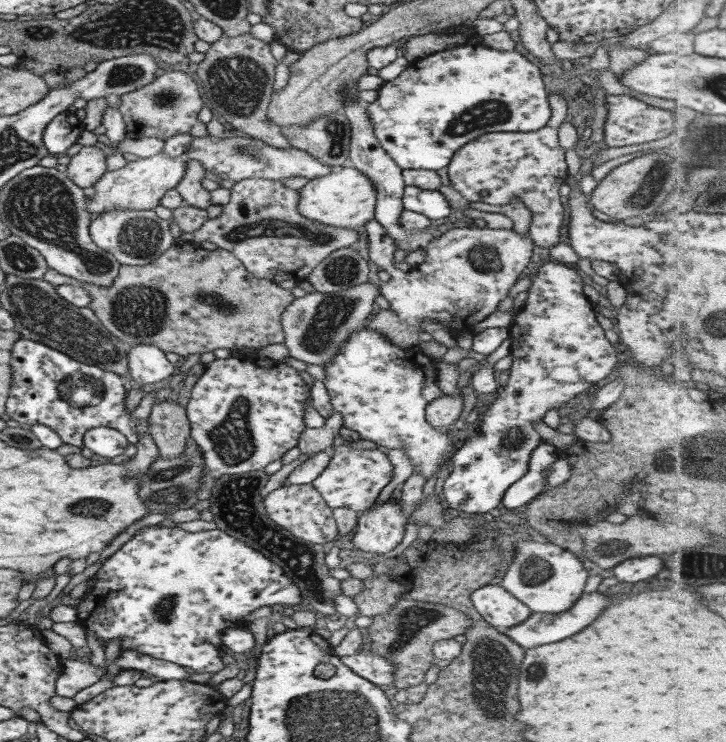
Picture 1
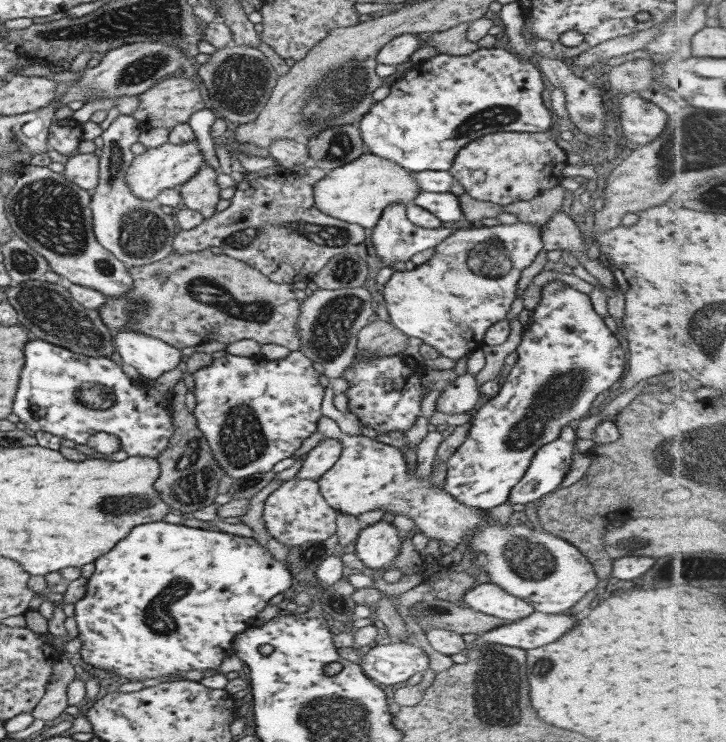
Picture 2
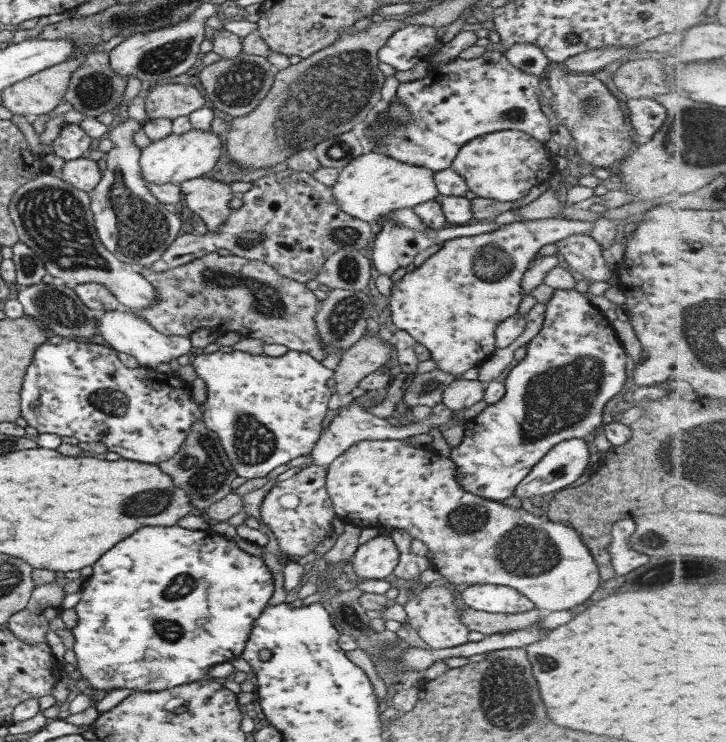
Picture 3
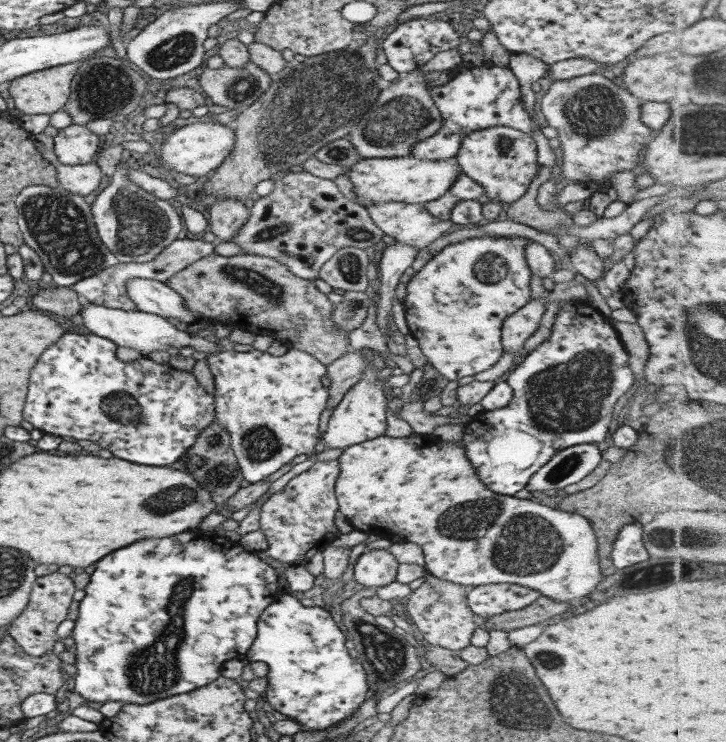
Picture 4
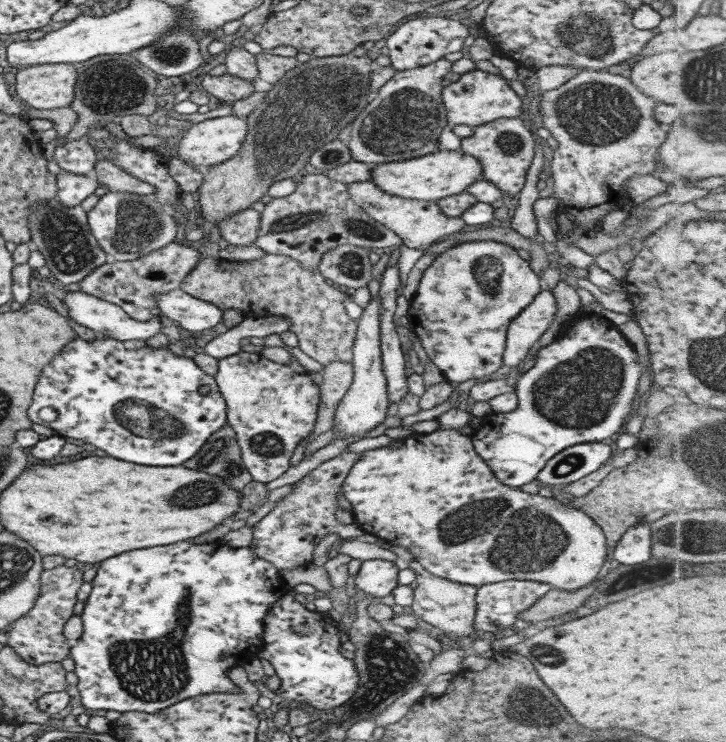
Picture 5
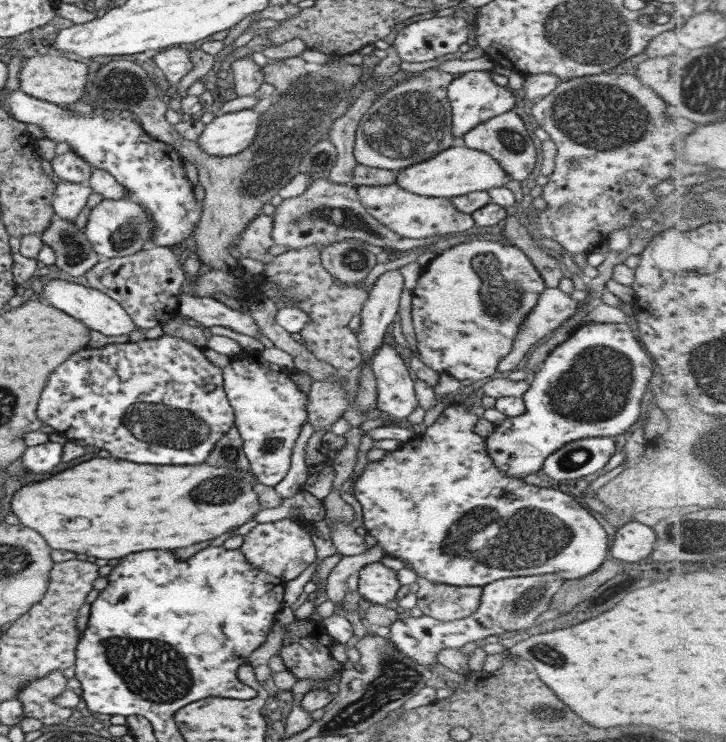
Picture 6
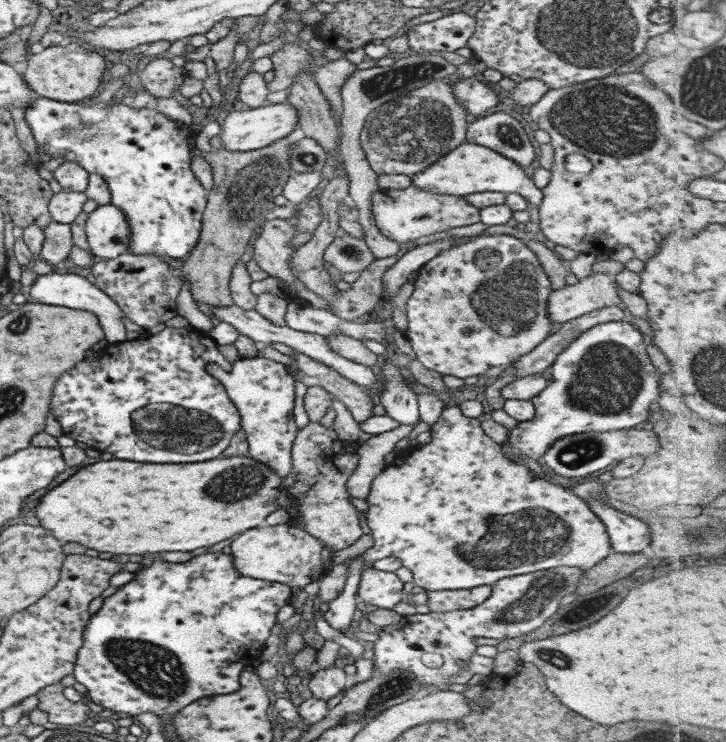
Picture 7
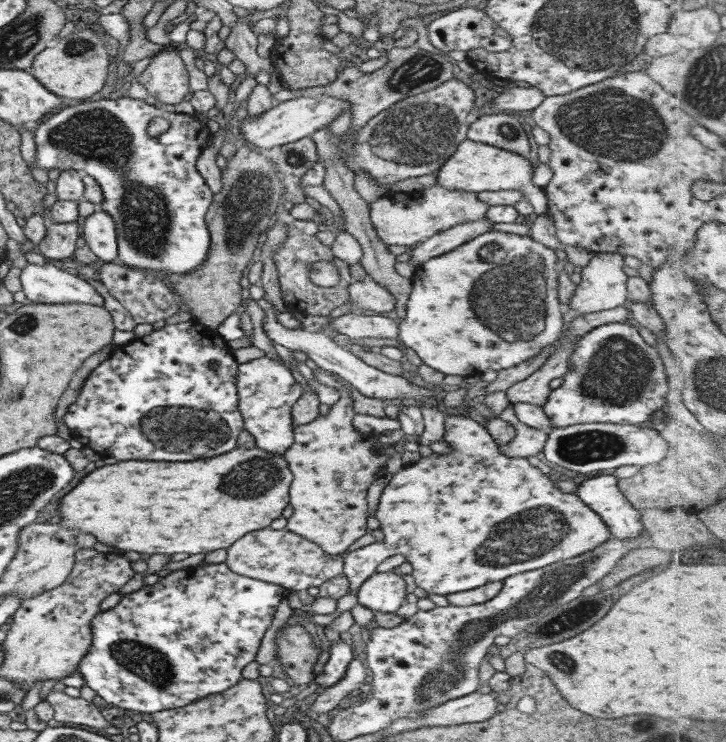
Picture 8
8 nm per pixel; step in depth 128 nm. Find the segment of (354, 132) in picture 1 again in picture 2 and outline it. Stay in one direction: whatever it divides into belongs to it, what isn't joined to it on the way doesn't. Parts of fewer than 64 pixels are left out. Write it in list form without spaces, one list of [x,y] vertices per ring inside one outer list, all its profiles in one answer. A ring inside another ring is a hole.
[[[390,203],[381,214],[378,222],[373,226],[371,240],[373,241],[376,256],[384,264],[393,265],[395,262],[408,262],[411,258],[429,248],[434,248],[441,240],[448,238],[456,229],[438,227],[426,228],[412,224],[407,217],[407,206],[402,203]]]

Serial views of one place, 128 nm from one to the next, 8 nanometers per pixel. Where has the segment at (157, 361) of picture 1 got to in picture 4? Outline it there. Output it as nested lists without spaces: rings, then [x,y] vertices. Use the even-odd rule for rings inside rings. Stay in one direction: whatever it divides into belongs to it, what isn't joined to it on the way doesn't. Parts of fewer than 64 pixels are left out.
[[[85,303],[79,316],[79,322],[87,328],[88,332],[107,338],[115,342],[118,346],[124,348],[134,348],[139,350],[142,356],[148,357],[150,352],[156,350],[170,350],[170,348],[184,348],[184,346],[192,346],[198,352],[208,352],[208,355],[220,352],[219,343],[210,343],[202,337],[194,335],[181,327],[177,327],[168,322],[164,317],[149,312],[140,311],[123,311],[115,308],[106,308],[98,304]]]

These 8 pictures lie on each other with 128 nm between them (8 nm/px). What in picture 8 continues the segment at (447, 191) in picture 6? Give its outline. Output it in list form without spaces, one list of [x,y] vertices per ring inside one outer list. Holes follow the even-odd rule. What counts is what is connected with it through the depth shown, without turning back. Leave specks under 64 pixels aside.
[[[467,138],[458,146],[454,155],[434,173],[438,179],[438,186],[452,191],[476,194],[498,190],[520,191],[532,205],[533,212],[541,215],[547,212],[548,197],[545,188],[538,187],[532,182],[533,170],[533,165],[526,156],[522,157],[512,151],[501,150],[482,142],[473,142]]]

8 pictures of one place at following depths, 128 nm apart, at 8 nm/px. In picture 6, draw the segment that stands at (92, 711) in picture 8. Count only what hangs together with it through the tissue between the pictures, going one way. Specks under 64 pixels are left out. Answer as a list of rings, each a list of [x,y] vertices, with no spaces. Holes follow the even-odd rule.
[[[61,670],[28,682],[17,694],[25,718],[35,718],[42,724],[62,724],[77,716],[77,709],[58,706],[53,700],[67,689],[67,679]]]

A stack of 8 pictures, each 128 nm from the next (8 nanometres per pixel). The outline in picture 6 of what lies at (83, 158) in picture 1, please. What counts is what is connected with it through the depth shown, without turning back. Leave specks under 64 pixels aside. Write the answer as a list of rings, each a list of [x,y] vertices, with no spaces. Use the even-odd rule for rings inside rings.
[[[61,181],[55,186],[53,211],[63,219],[74,222],[80,210],[86,206],[91,194],[93,192],[89,186]]]

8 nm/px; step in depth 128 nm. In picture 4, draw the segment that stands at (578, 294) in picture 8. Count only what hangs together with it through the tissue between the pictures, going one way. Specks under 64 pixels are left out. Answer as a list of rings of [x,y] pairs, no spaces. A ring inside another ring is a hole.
[[[544,297],[532,299],[526,306],[507,316],[501,326],[503,350],[516,354],[523,349],[523,342],[540,326],[546,305]]]

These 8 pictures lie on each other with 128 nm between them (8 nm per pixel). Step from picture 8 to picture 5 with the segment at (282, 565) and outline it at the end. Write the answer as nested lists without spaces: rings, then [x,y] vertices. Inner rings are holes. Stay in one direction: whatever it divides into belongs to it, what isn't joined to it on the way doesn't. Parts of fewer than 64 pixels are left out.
[[[342,452],[338,456],[318,465],[313,471],[303,476],[294,486],[290,494],[284,496],[278,504],[270,510],[265,517],[253,526],[253,541],[256,543],[256,549],[252,549],[260,558],[271,562],[278,570],[300,569],[309,565],[313,560],[314,548],[318,542],[327,534],[336,533],[340,538],[350,539],[367,538],[366,532],[358,528],[357,525],[343,525],[335,517],[337,511],[338,499],[336,494],[341,491],[342,483],[346,475],[350,472],[354,463],[360,458],[360,453]]]

